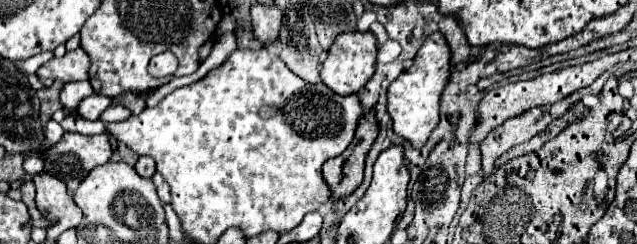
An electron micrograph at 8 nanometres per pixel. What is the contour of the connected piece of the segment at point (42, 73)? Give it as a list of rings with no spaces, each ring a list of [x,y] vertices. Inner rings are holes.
[[[76,48],[74,52],[66,52],[64,58],[52,58],[36,74],[40,78],[74,82],[74,80],[86,80],[88,68],[90,68],[88,54],[82,48]]]

